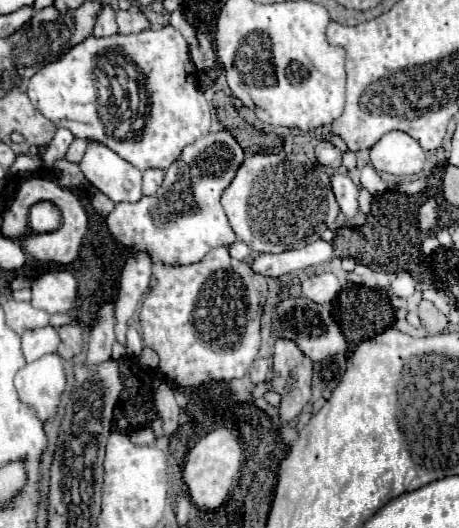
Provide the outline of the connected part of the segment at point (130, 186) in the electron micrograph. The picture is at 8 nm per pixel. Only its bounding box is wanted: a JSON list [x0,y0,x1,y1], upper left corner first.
[79,143,141,203]

